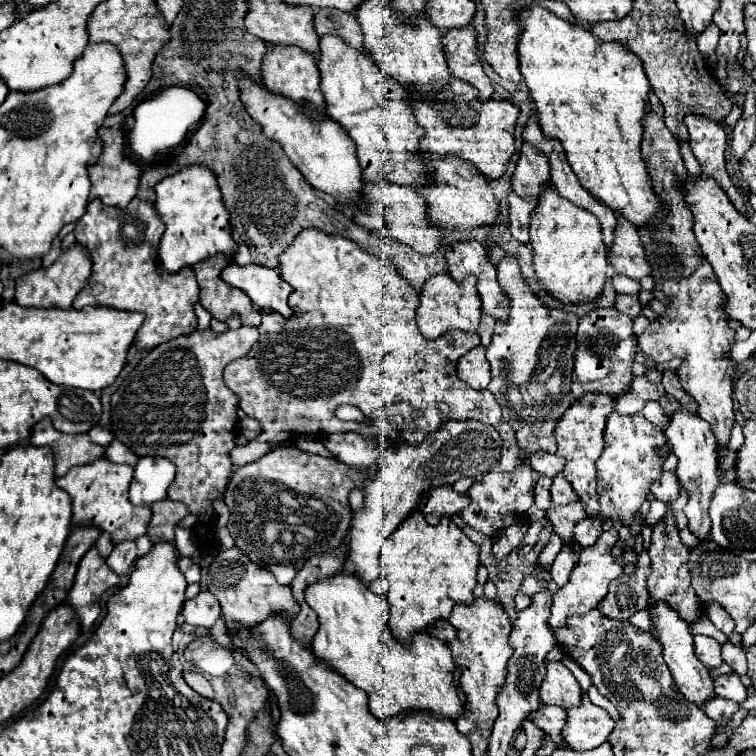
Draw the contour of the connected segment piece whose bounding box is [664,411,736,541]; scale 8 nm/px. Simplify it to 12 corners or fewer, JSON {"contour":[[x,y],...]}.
{"contour":[[672,413],[664,431],[688,493],[684,513],[698,541],[710,539],[708,505],[718,485],[716,439],[704,419]]}

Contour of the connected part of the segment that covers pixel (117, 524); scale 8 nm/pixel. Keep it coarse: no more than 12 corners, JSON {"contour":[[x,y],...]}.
{"contour":[[106,457],[56,483],[72,525],[96,525],[114,543],[148,531],[152,509],[128,501],[130,465]]}

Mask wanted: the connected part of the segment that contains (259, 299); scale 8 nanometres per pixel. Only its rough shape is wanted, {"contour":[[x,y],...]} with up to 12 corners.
{"contour":[[230,263],[222,279],[258,309],[292,315],[292,287],[276,269]]}

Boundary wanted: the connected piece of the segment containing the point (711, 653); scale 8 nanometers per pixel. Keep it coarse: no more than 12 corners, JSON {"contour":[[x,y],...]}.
{"contour":[[694,635],[696,657],[706,667],[722,665],[716,639]]}

